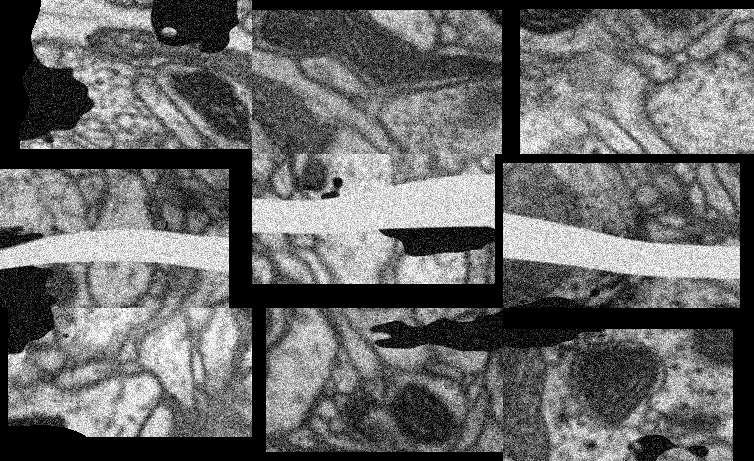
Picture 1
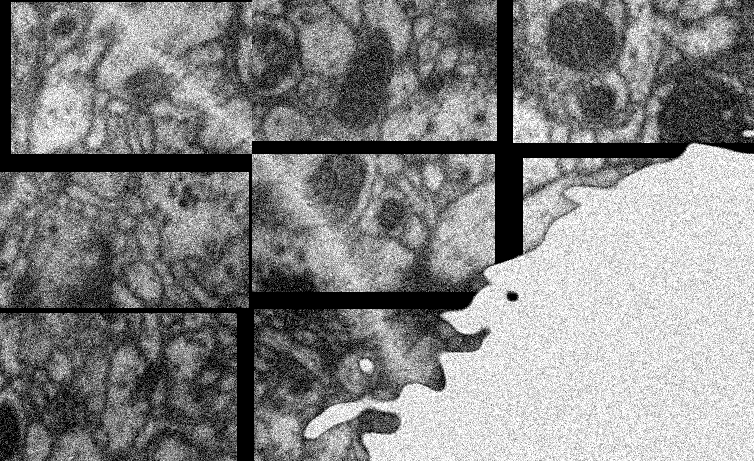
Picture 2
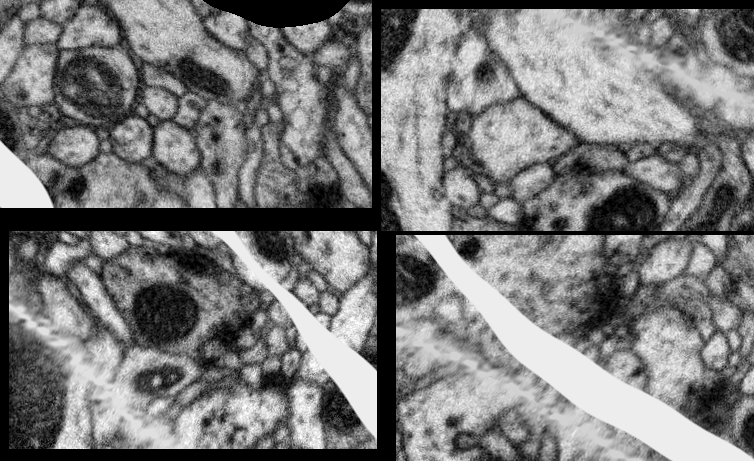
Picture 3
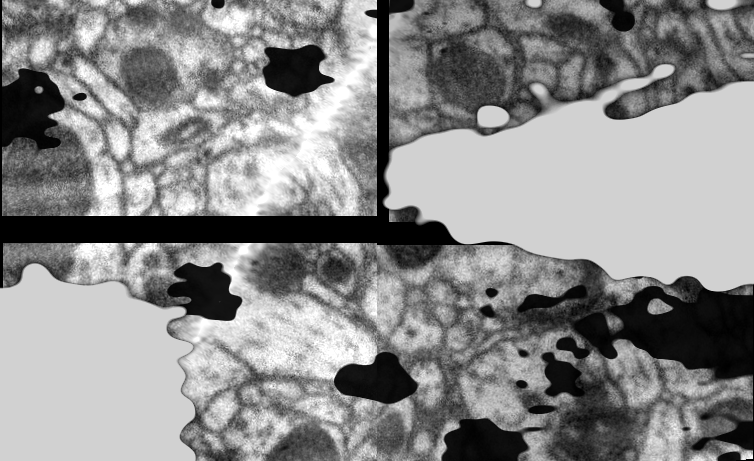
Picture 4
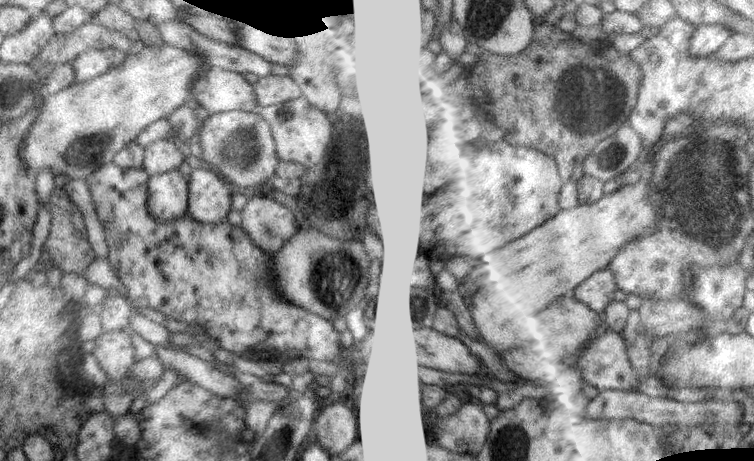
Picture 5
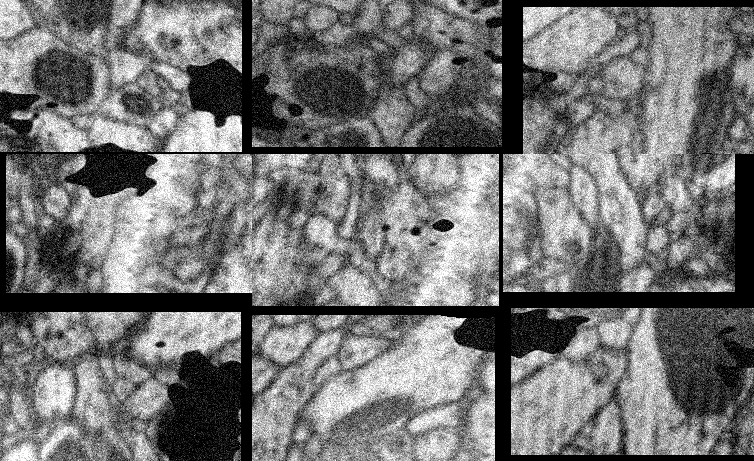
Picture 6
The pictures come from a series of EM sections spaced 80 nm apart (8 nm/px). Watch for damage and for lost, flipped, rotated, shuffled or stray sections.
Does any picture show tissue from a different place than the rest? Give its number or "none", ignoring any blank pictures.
1

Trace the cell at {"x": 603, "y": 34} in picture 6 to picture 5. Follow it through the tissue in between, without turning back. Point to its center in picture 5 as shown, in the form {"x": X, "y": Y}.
{"x": 564, "y": 331}

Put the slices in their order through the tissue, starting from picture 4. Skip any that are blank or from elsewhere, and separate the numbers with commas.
4, 3, 6, 2, 5

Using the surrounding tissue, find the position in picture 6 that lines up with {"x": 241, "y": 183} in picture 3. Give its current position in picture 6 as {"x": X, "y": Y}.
{"x": 361, "y": 203}

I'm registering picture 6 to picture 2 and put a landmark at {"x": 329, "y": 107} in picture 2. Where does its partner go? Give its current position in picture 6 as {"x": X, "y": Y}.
{"x": 52, "y": 0}

